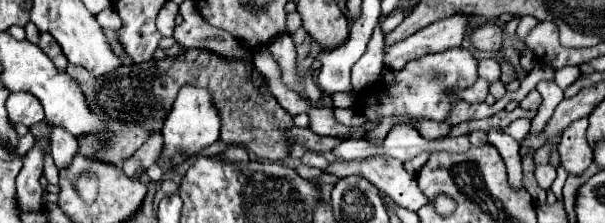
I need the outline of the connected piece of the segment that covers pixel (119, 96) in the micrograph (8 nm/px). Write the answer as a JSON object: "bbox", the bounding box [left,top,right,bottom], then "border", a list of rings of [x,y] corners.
{"bbox":[68,48,342,166],"border":[[[186,48],[174,58],[168,56],[164,60],[120,66],[102,78],[94,78],[82,66],[70,66],[68,74],[78,82],[88,106],[94,112],[112,112],[112,120],[104,120],[102,130],[94,130],[94,134],[82,134],[82,138],[78,138],[78,154],[102,158],[102,162],[112,162],[114,166],[120,166],[124,160],[128,160],[150,138],[152,132],[158,132],[164,126],[174,98],[184,84],[206,88],[212,94],[214,106],[222,120],[220,140],[226,144],[240,144],[248,152],[254,152],[260,160],[282,162],[290,156],[294,144],[302,144],[306,150],[314,152],[330,152],[330,148],[342,142],[342,138],[318,136],[310,128],[296,126],[292,116],[270,92],[266,76],[260,74],[252,62],[226,60],[210,50]]]}

